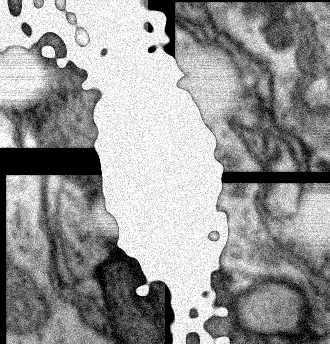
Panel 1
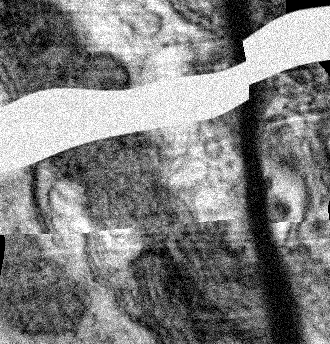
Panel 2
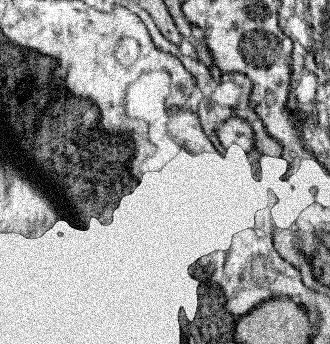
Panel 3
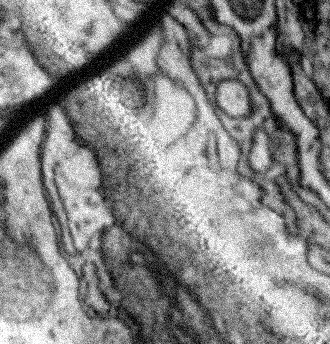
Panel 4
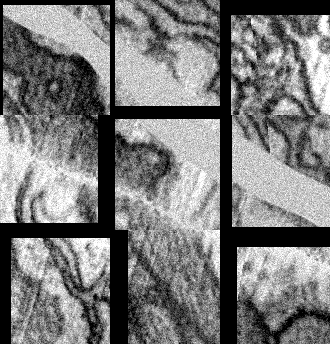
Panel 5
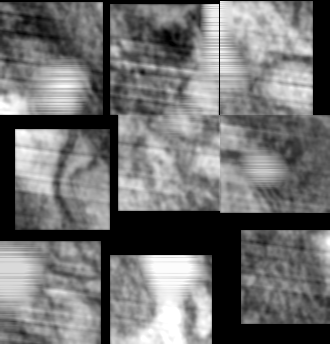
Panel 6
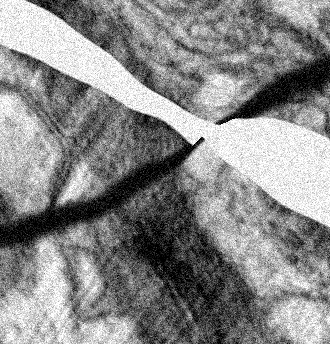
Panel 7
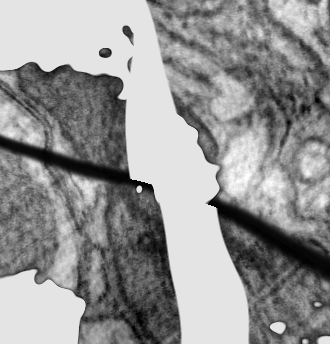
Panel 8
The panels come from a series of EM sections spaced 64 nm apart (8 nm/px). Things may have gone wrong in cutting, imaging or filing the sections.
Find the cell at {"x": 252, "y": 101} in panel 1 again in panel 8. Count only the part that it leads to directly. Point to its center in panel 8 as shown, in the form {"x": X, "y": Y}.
{"x": 315, "y": 162}

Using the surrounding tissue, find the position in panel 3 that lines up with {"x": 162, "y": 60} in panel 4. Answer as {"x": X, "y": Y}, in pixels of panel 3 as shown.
{"x": 172, "y": 108}

